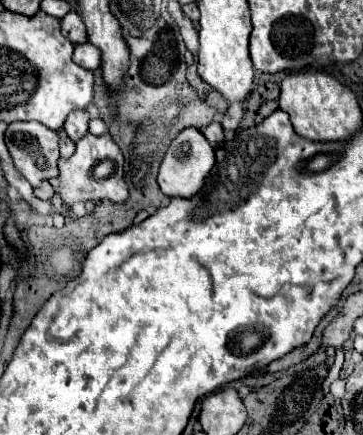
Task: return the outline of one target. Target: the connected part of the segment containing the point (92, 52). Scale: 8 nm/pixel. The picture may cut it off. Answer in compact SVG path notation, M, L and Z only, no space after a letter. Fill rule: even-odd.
M83 43L83 45L75 45L75 51L73 51L73 61L89 71L95 71L99 69L101 65L101 53L97 47L93 47L91 43Z

